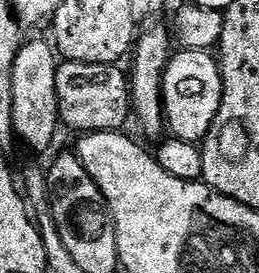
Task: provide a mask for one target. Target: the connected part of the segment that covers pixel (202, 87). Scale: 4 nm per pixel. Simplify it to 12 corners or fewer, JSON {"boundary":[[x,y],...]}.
{"boundary":[[170,56],[161,80],[168,132],[204,142],[222,103],[216,56]]}

